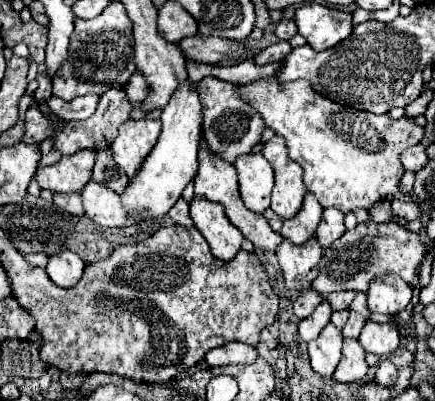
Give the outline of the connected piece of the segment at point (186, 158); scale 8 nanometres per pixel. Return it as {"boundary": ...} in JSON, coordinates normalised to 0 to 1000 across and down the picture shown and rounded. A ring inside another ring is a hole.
{"boundary":[[[421,209],[411,229],[393,244],[393,259],[370,279],[370,334],[356,369],[338,384],[310,439],[297,449],[292,469],[278,484],[278,504],[292,529],[329,539],[329,549],[356,549],[379,539],[402,504],[411,499],[425,464],[453,439],[453,369],[462,344],[462,259],[453,244],[453,224],[444,209]]]}

